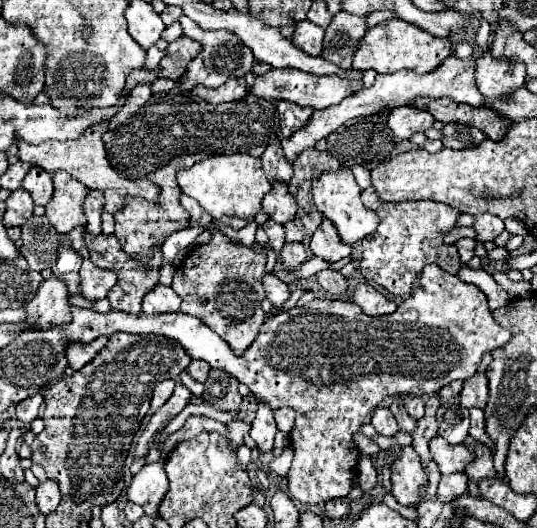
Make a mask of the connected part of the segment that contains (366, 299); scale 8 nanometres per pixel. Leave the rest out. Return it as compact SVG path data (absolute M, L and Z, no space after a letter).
M359 283L351 295L351 299L363 309L365 315L389 315L397 309L393 299L387 299L369 283Z

